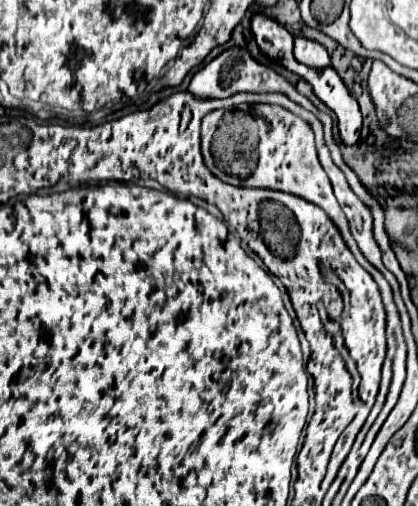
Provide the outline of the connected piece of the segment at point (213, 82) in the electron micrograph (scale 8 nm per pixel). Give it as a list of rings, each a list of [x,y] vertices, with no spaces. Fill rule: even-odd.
[[[230,47],[230,49],[222,51],[218,57],[214,57],[210,63],[206,63],[202,69],[198,69],[194,73],[192,81],[190,81],[188,91],[192,95],[196,95],[196,97],[230,97],[230,95],[234,95],[238,91],[254,91],[254,93],[256,91],[280,91],[280,93],[286,93],[292,101],[296,101],[302,107],[306,107],[308,111],[312,111],[322,121],[326,141],[334,139],[334,135],[332,135],[332,119],[328,115],[324,115],[322,111],[318,111],[308,97],[300,95],[296,85],[292,85],[286,77],[276,73],[272,67],[262,65],[256,59],[252,59],[252,55],[250,55],[250,51],[246,47]]]

